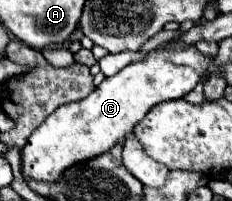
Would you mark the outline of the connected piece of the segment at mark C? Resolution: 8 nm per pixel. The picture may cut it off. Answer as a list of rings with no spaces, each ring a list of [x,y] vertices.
[[[180,39],[168,41],[164,47],[158,47],[142,59],[142,63],[130,63],[114,77],[106,77],[84,101],[74,101],[68,105],[58,107],[52,115],[46,117],[46,121],[28,137],[26,147],[22,149],[22,173],[24,177],[32,177],[38,181],[56,181],[64,169],[68,169],[74,163],[92,159],[100,153],[110,151],[116,143],[122,143],[126,135],[132,133],[134,125],[144,119],[144,115],[158,103],[172,101],[184,97],[188,91],[192,91],[202,79],[208,79],[214,73],[214,55],[204,55],[196,49],[196,45],[186,45]]]

